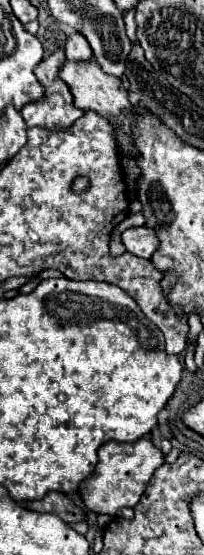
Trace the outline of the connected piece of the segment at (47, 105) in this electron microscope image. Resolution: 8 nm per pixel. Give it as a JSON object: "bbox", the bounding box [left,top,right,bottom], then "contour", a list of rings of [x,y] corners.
{"bbox":[20,48,84,130],"contour":[[[58,48],[48,58],[44,58],[38,64],[38,68],[34,70],[38,80],[42,80],[42,84],[44,84],[44,96],[38,102],[26,104],[20,110],[28,128],[32,128],[36,124],[38,126],[46,124],[48,128],[56,130],[56,128],[70,126],[76,118],[80,118],[84,114],[82,110],[76,110],[70,88],[58,78],[58,70],[64,60],[66,60],[64,48]]]}

